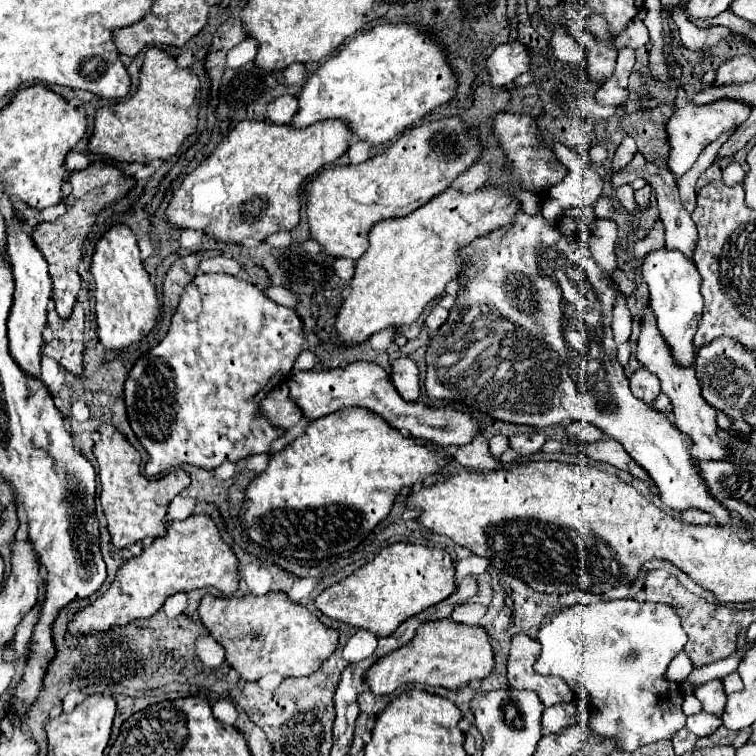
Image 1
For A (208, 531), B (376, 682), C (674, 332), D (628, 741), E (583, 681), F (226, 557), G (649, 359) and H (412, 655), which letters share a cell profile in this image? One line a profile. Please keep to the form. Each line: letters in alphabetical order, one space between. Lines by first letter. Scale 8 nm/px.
A F
B H
C
D E
G

